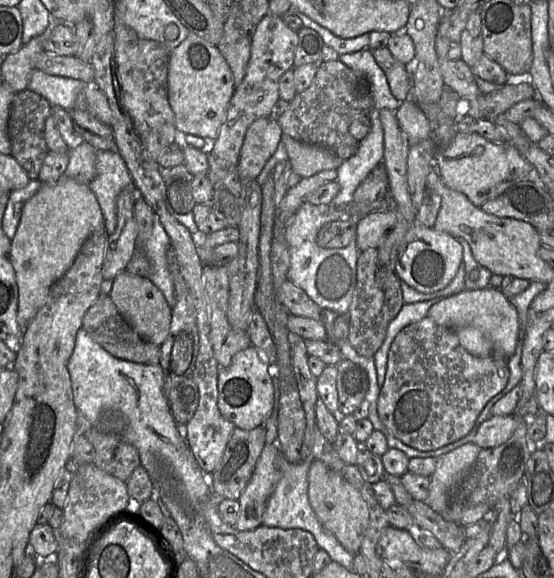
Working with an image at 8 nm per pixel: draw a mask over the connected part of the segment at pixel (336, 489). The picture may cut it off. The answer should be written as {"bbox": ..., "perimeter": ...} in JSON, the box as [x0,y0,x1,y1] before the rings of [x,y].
{"bbox":[308,459,370,554],"perimeter":[[[314,459],[308,471],[308,499],[322,526],[332,533],[347,551],[357,554],[370,520],[367,502],[361,493],[324,462]]]}

